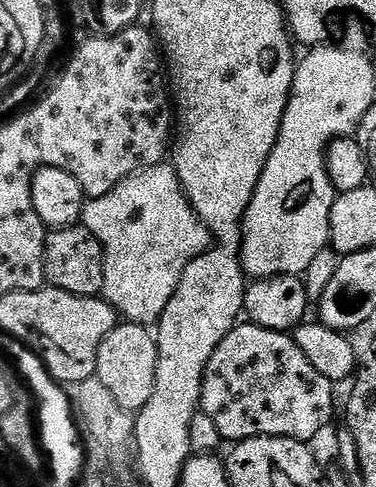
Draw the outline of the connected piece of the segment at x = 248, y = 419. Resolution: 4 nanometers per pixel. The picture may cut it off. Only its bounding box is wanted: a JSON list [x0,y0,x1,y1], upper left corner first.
[200,321,334,444]

